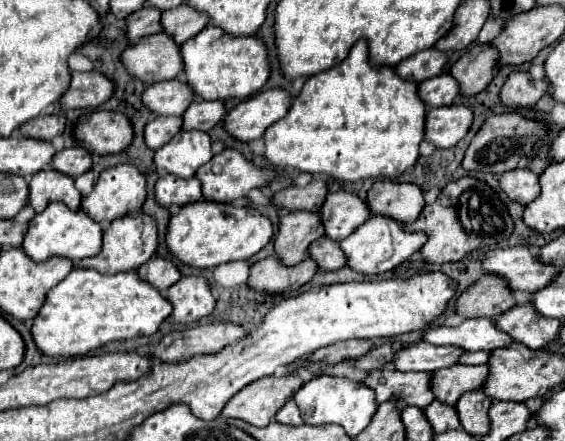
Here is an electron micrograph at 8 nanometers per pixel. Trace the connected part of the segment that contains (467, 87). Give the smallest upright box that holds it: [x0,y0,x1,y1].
[451,43,499,95]

